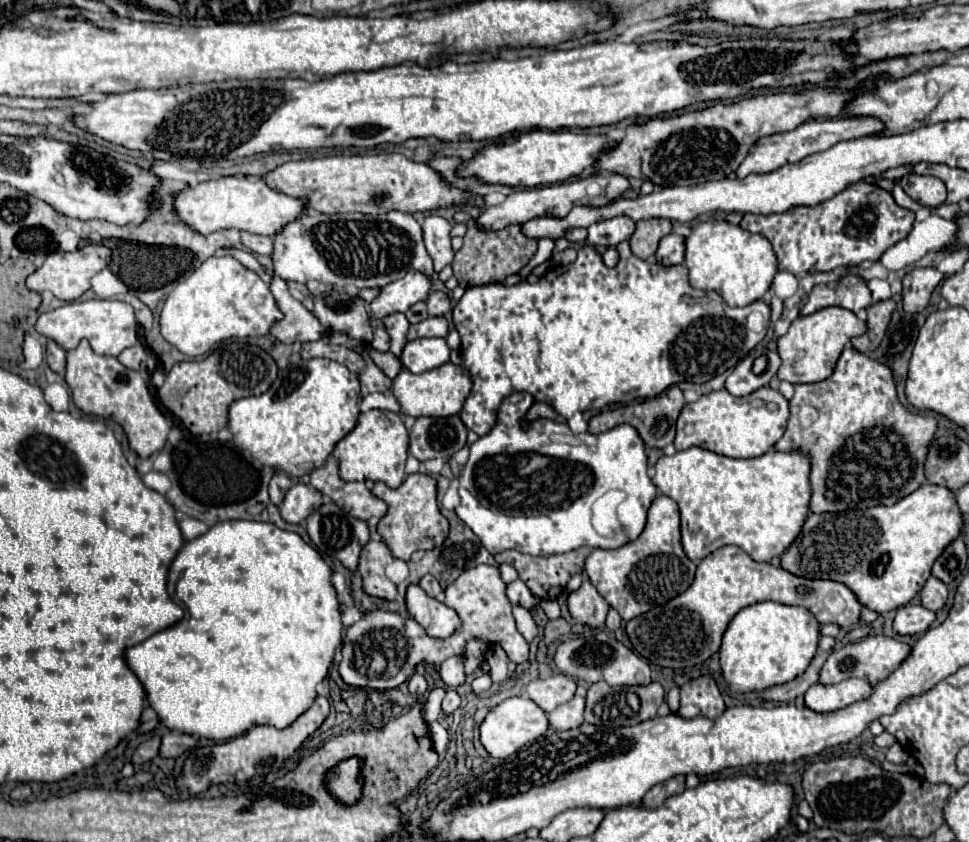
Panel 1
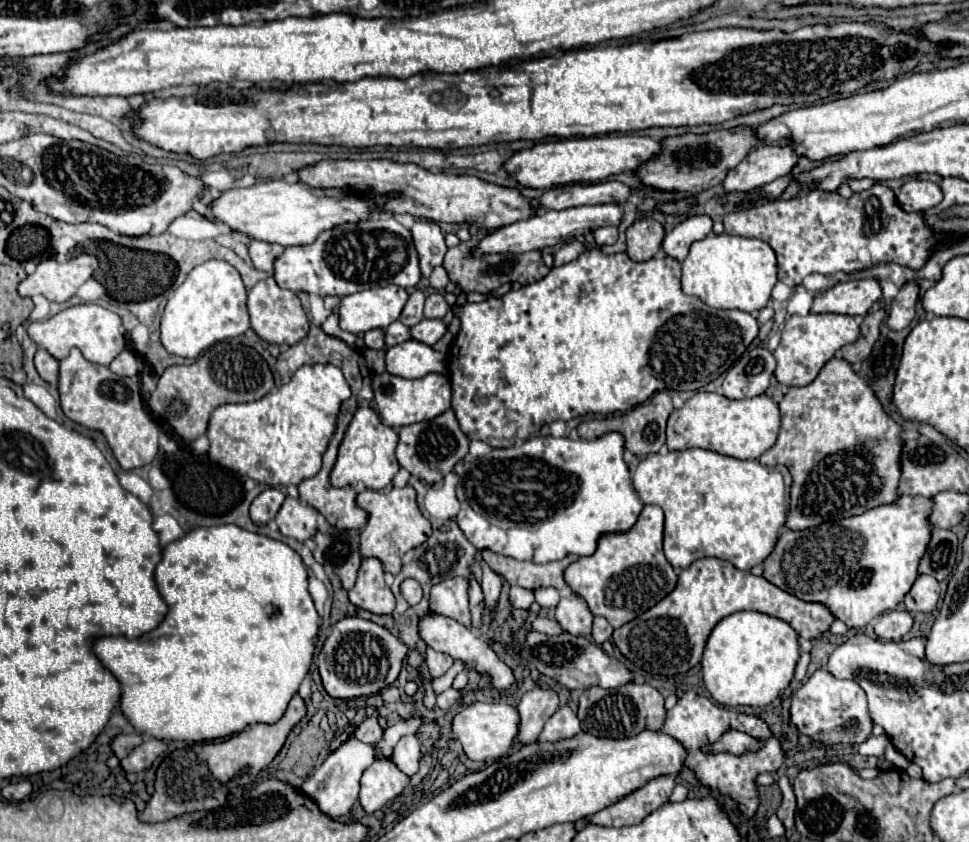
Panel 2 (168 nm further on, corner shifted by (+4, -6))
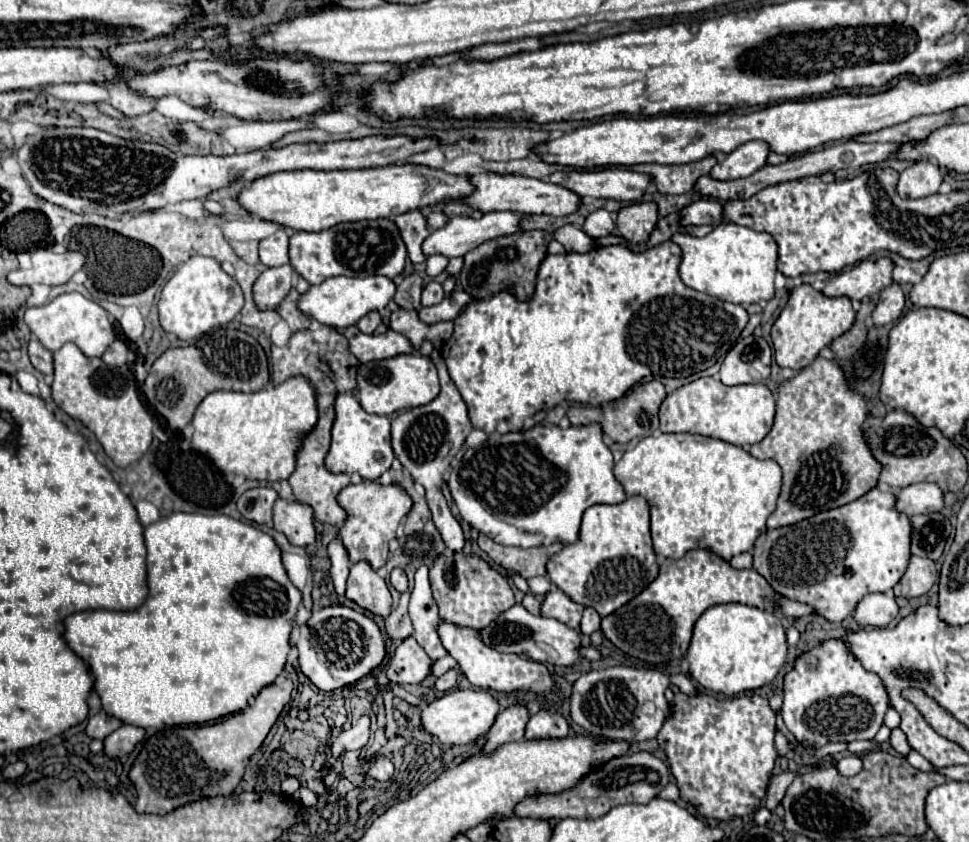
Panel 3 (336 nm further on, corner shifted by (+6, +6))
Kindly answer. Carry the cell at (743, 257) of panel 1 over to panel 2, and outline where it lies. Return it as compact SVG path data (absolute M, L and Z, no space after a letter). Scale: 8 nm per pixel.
M709 233L705 239L691 245L689 255L683 261L683 291L703 299L713 309L739 309L759 311L767 305L771 289L778 277L775 251L759 239L733 237L727 233Z

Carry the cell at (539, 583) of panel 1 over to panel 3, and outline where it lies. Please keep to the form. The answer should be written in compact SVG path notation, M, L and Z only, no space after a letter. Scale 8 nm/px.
M483 533L477 537L477 545L481 547L481 551L485 551L489 555L489 559L493 563L501 565L509 573L517 571L525 579L535 577L535 575L545 575L547 559L563 547L561 543L555 543L555 545L549 545L549 547L531 547L531 549L505 547L505 545L499 545L499 543L491 541Z

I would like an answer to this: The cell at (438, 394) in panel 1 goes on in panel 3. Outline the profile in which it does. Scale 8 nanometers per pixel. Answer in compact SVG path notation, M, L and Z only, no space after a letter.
M409 353L359 365L357 389L359 389L359 403L367 413L391 415L399 409L427 405L431 399L435 399L435 395L439 393L439 379L437 369L429 357Z

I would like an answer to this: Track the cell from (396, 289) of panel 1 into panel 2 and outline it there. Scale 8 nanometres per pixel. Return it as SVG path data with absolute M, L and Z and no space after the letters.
M397 285L377 287L341 297L341 329L355 335L363 335L371 329L385 329L389 323L399 319L407 299L409 293Z

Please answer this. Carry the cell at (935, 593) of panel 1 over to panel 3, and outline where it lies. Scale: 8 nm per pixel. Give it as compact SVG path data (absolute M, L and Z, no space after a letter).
M911 555L909 567L901 581L895 585L895 597L921 597L937 581L937 569L931 559Z

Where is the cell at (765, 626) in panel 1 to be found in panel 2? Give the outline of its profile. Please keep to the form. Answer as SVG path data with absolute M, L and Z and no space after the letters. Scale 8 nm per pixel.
M739 611L725 619L721 619L713 633L707 639L705 653L703 653L703 681L713 695L713 699L725 707L739 707L739 705L751 705L751 707L765 707L773 699L777 699L793 681L795 677L795 665L799 661L799 635L793 631L789 623L783 619L759 613L759 611Z

